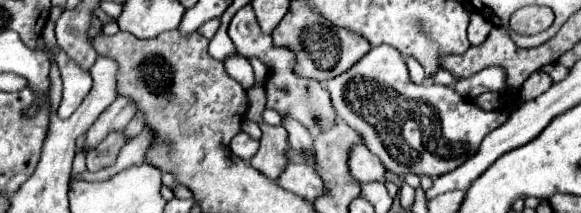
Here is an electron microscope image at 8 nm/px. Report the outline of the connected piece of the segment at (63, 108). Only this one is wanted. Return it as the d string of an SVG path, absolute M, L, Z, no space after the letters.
M60 50L58 56L58 66L62 72L62 80L64 80L64 96L58 108L58 118L66 120L70 118L70 114L74 114L74 110L82 104L82 100L86 98L86 94L92 88L92 78L88 72L80 70L76 64L72 64L72 60L68 60L68 56L64 56L64 52Z

